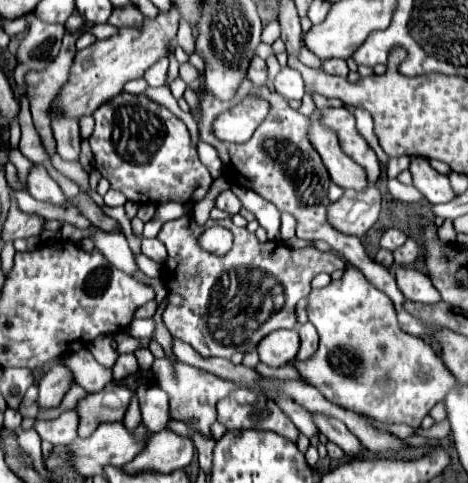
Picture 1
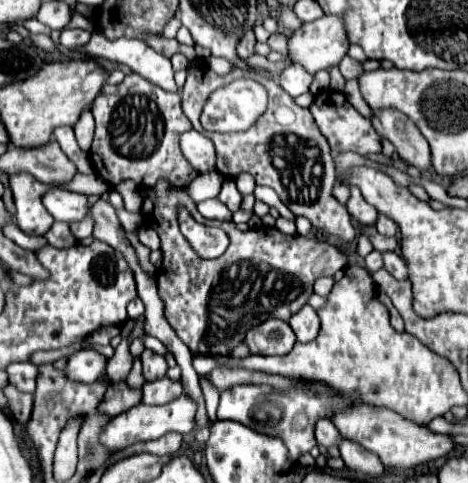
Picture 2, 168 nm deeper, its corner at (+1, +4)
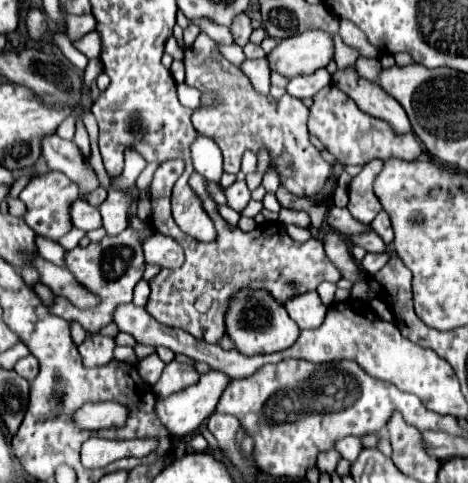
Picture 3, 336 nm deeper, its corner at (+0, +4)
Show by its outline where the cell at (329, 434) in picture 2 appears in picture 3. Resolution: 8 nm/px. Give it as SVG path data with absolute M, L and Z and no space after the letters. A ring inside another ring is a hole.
M345 436L345 438L341 438L341 440L335 442L335 450L341 454L341 458L345 458L349 462L359 456L361 448L363 446L359 444L359 438L357 436Z

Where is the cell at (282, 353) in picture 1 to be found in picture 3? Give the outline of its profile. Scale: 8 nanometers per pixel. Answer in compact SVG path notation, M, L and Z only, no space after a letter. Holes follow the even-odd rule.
M241 288L231 302L231 312L227 312L227 336L235 342L235 348L247 356L273 354L295 344L299 326L289 318L287 310L281 304L275 304L265 292Z

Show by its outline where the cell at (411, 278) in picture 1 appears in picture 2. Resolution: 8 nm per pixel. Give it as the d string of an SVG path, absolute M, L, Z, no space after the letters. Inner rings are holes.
M382 252L382 258L384 258L384 268L386 268L392 276L396 276L398 280L408 278L406 262L404 262L396 252Z

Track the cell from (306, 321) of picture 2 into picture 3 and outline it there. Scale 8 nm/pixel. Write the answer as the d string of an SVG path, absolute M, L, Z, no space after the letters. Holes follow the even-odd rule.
M307 292L303 296L295 296L295 300L289 300L285 304L285 308L301 330L319 328L327 314L327 306L323 306L317 292Z

